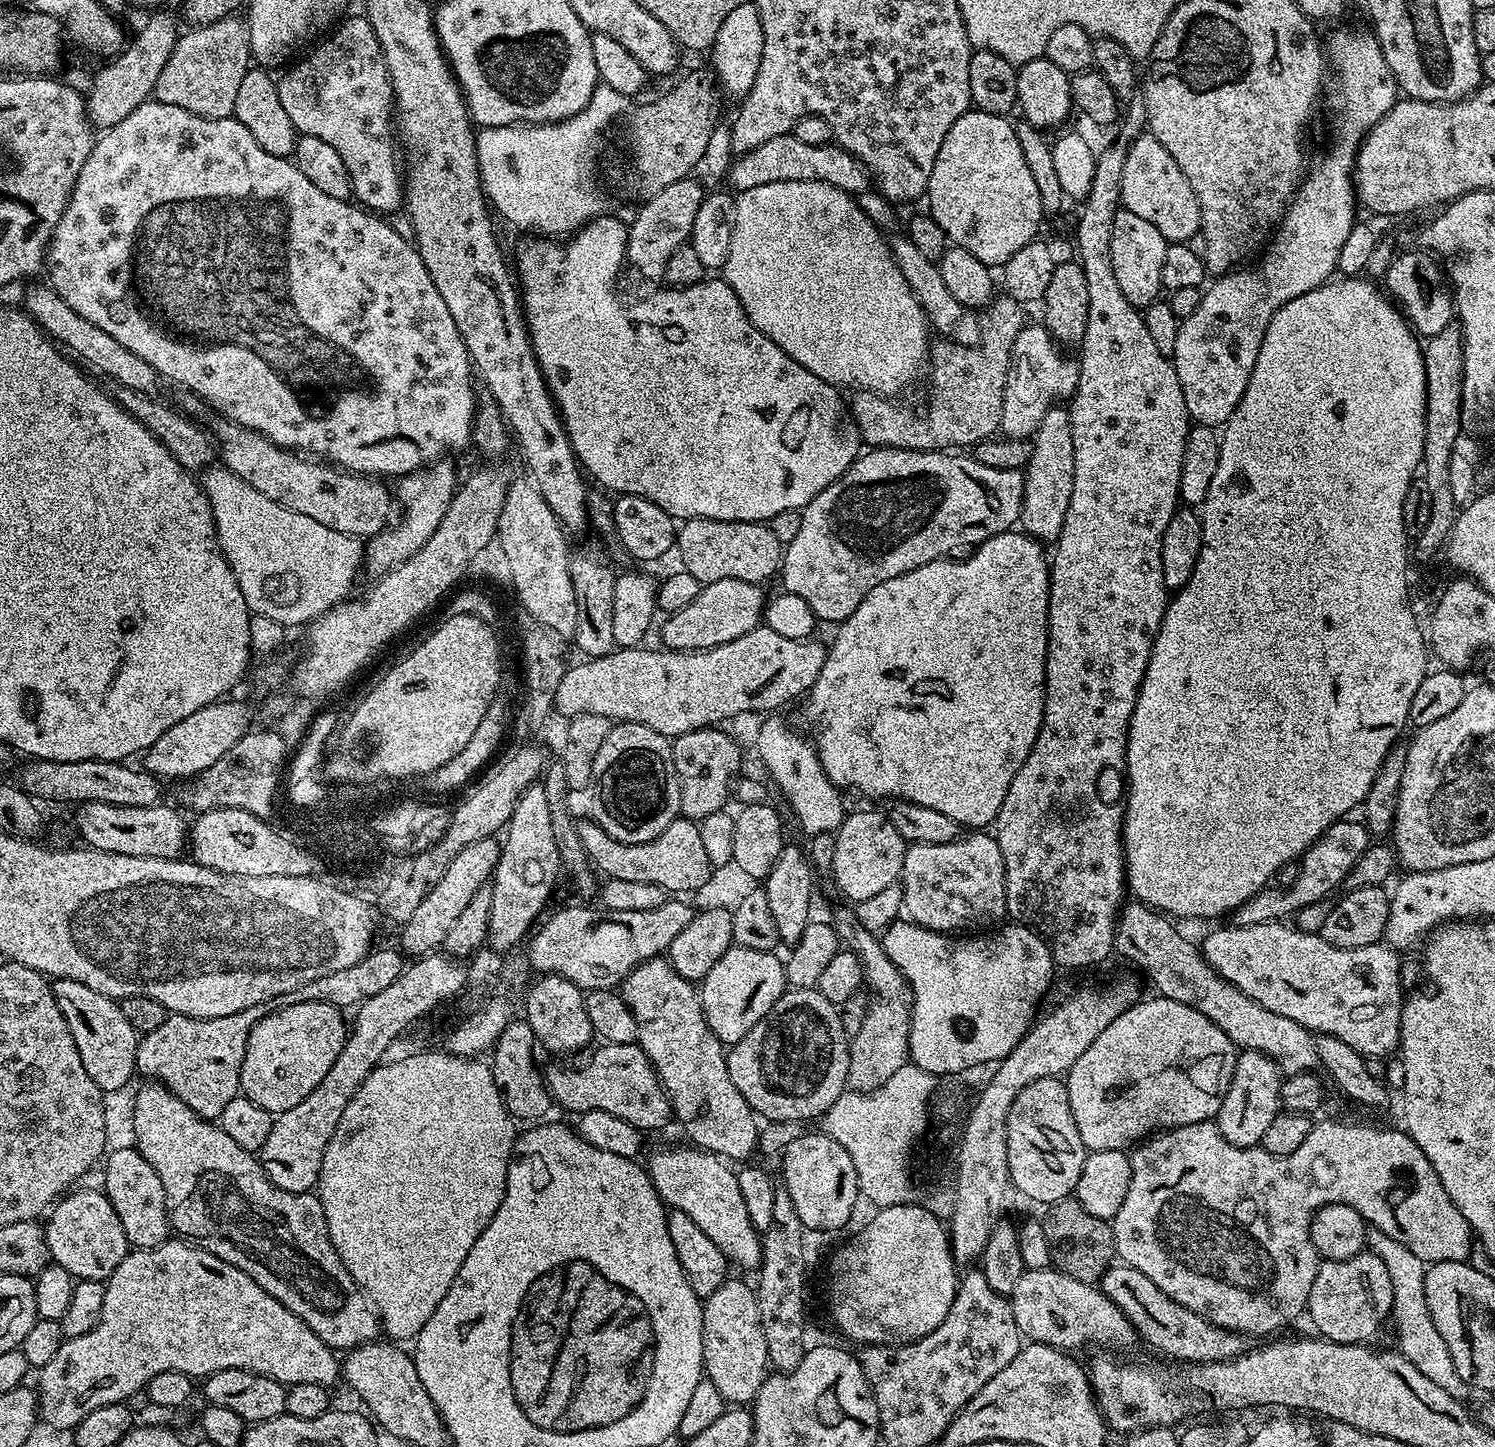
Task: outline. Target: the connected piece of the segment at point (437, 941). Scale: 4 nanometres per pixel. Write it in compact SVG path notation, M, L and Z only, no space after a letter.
M487 836L478 842L470 842L454 854L454 862L446 866L446 874L438 878L438 882L422 898L418 910L410 914L410 918L399 929L399 947L409 957L419 958L435 953L446 942L446 934L454 927L454 922L462 915L462 909L469 904L470 898L478 894L478 890L484 888L493 879L498 858L500 857L501 841L496 836Z

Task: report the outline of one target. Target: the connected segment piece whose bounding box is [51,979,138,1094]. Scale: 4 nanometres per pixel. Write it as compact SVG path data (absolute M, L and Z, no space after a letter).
M53 979L51 986L54 998L58 1002L58 1010L62 1010L70 1026L74 1046L78 1046L78 1054L82 1054L82 1066L86 1066L86 1074L94 1078L100 1091L105 1094L126 1087L132 1076L137 1075L138 1034L134 1026L126 1022L126 1014L122 1014L119 1003L108 996L98 994L98 990L90 990L90 986L82 982Z

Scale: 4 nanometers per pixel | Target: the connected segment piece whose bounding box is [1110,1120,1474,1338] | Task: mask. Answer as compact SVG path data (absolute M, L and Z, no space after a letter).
M1212 1120L1161 1131L1145 1139L1135 1149L1137 1152L1131 1153L1130 1190L1126 1190L1122 1207L1110 1221L1116 1243L1116 1255L1134 1270L1142 1270L1142 1274L1146 1274L1146 1278L1150 1278L1150 1282L1154 1282L1154 1286L1162 1290L1162 1294L1174 1298L1174 1302L1186 1306L1186 1310L1194 1310L1194 1314L1214 1322L1214 1326L1222 1326L1226 1330L1241 1333L1248 1338L1264 1335L1267 1337L1269 1334L1279 1333L1276 1332L1279 1328L1284 1328L1291 1320L1305 1315L1310 1298L1310 1286L1314 1286L1314 1278L1322 1263L1322 1257L1310 1238L1310 1226L1317 1210L1327 1204L1354 1206L1354 1210L1362 1214L1365 1222L1390 1234L1390 1238L1398 1238L1402 1246L1414 1250L1414 1254L1418 1254L1418 1258L1422 1258L1429 1265L1438 1262L1467 1261L1474 1243L1472 1227L1466 1222L1466 1218L1462 1218L1458 1206L1450 1202L1450 1194L1446 1194L1442 1186L1442 1178L1434 1174L1434 1166L1430 1166L1430 1158L1422 1154L1422 1150L1408 1136L1407 1131L1397 1128L1375 1128L1372 1124L1359 1124L1356 1120L1324 1120L1321 1124L1319 1121L1313 1123L1310 1134L1306 1134L1306 1139L1302 1141L1302 1146L1298 1146L1294 1154L1285 1156L1275 1156L1259 1146L1255 1148L1234 1146L1226 1142L1226 1138L1222 1138L1218 1126Z

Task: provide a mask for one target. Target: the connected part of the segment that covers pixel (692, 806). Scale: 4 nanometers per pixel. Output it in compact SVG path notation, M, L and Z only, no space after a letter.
M716 726L695 728L671 741L672 765L680 782L680 816L685 820L699 822L706 814L721 811L733 791L740 768L740 748L720 731L724 730Z

